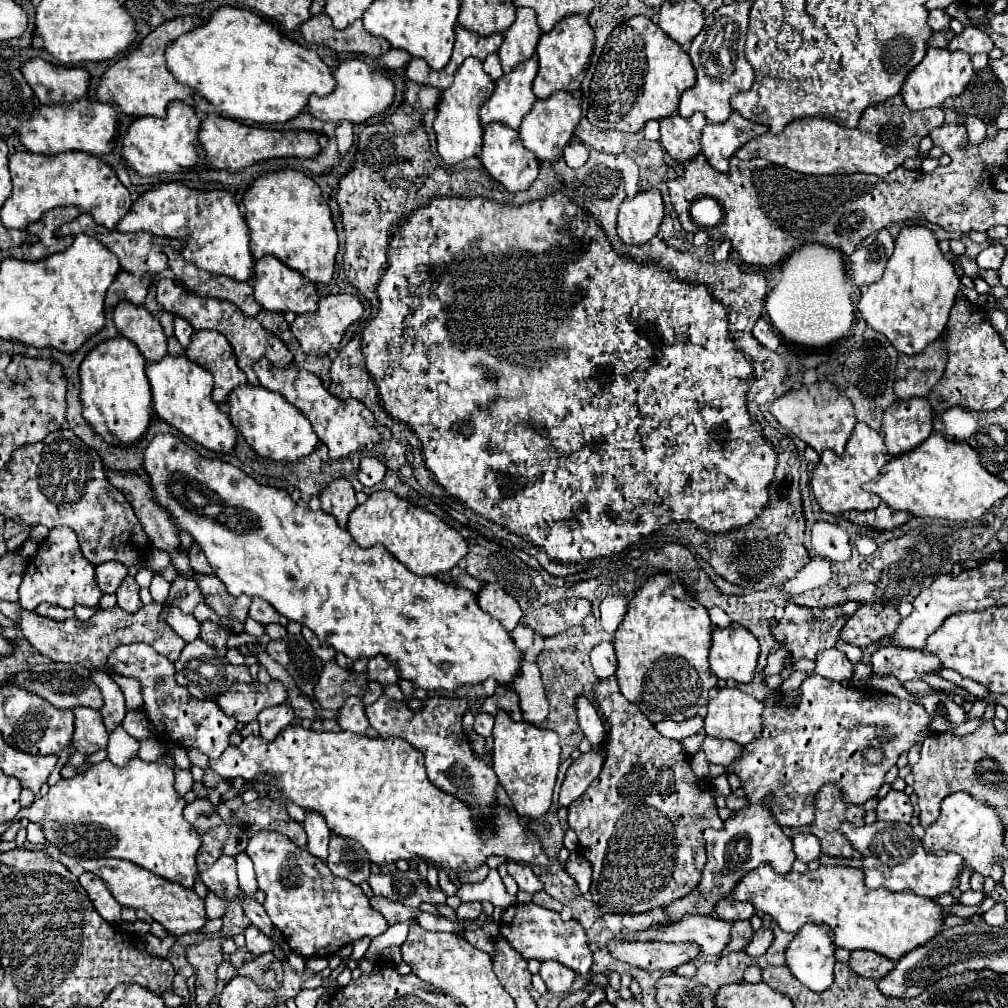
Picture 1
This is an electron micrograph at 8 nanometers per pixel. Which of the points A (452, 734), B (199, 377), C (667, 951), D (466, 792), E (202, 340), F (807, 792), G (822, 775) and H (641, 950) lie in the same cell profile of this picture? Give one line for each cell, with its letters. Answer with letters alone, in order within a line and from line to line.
A D
B
C H
E
F G

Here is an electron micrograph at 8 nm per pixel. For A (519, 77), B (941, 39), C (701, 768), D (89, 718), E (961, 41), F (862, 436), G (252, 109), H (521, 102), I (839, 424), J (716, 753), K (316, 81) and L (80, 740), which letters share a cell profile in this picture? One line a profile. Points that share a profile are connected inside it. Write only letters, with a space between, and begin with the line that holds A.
A H
B
C
D L
E
F
G K
I
J

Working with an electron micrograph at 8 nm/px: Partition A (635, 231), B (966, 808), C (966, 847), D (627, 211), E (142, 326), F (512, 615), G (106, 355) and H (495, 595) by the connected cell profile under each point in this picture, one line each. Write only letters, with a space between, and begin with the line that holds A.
A D
B C
E
F H
G

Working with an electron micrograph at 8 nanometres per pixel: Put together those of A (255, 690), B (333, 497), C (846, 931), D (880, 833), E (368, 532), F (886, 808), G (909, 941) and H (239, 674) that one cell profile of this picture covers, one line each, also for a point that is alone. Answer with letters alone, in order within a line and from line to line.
A
B
C G
D
E
F
H

